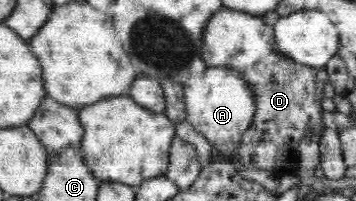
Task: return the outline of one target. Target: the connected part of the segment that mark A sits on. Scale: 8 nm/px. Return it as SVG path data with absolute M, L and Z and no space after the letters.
M210 68L194 75L183 85L187 122L213 145L215 152L230 158L250 127L255 113L252 92L237 71L232 68Z

